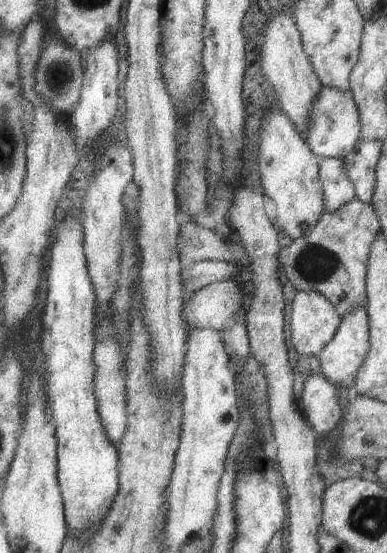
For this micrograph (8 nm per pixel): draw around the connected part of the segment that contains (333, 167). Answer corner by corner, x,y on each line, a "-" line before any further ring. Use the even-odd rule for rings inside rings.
322,158
321,178
325,190
325,210
337,211
357,198
357,192
350,180
345,159

